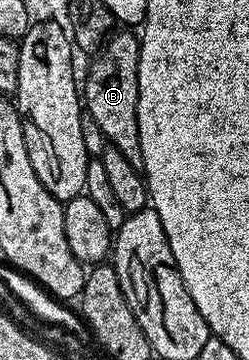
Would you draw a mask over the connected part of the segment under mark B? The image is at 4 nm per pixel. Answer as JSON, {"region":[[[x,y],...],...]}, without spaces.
{"region":[[[121,29],[110,34],[103,46],[96,52],[93,64],[89,67],[89,76],[83,79],[83,107],[88,115],[95,117],[95,125],[103,129],[108,146],[119,149],[131,165],[144,168],[143,153],[139,145],[139,53],[141,41],[132,30]]]}

